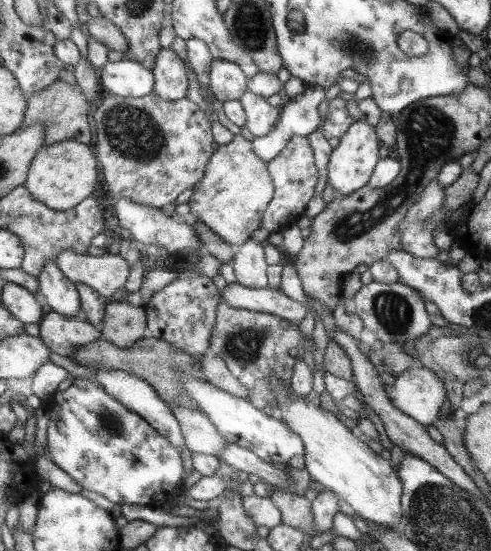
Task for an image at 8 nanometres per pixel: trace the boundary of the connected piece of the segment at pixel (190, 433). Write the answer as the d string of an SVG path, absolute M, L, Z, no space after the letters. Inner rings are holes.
M169 405L173 417L180 424L188 449L195 453L214 455L220 459L222 448L228 446L228 439L197 409L187 409L181 405Z

